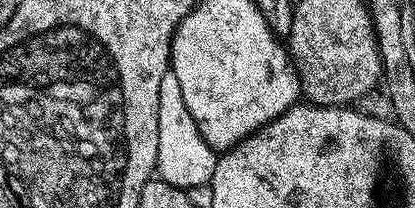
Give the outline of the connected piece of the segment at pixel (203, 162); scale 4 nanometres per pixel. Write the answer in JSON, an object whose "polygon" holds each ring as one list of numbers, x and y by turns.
{"polygon":[[171,69,162,77,162,86,158,89,158,157,155,174,175,187,189,188,211,183,216,168,217,152,212,150,194,121,186,101,182,101,182,89,178,86,178,77]]}

